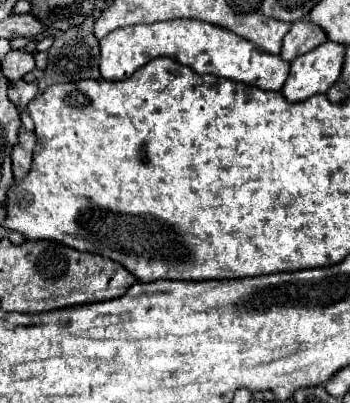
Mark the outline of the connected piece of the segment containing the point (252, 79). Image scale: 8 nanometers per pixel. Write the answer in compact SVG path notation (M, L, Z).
M172 19L152 25L122 27L100 39L100 75L108 81L122 81L130 77L138 67L146 65L156 57L170 57L190 67L198 75L208 73L248 83L266 91L280 91L290 73L290 63L286 63L278 55L266 53L254 43L238 37L236 33L216 27L212 23L202 23L198 19Z

